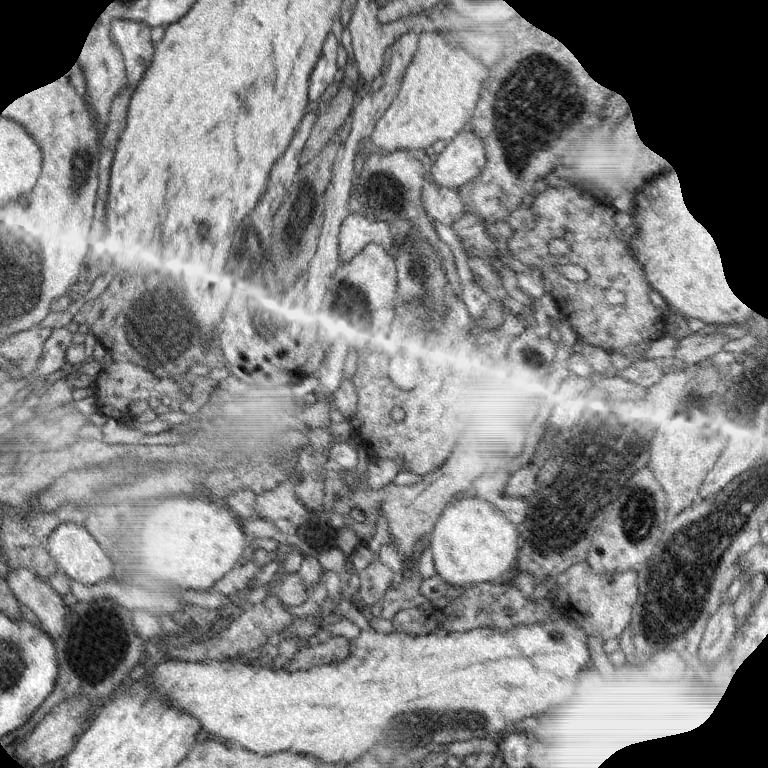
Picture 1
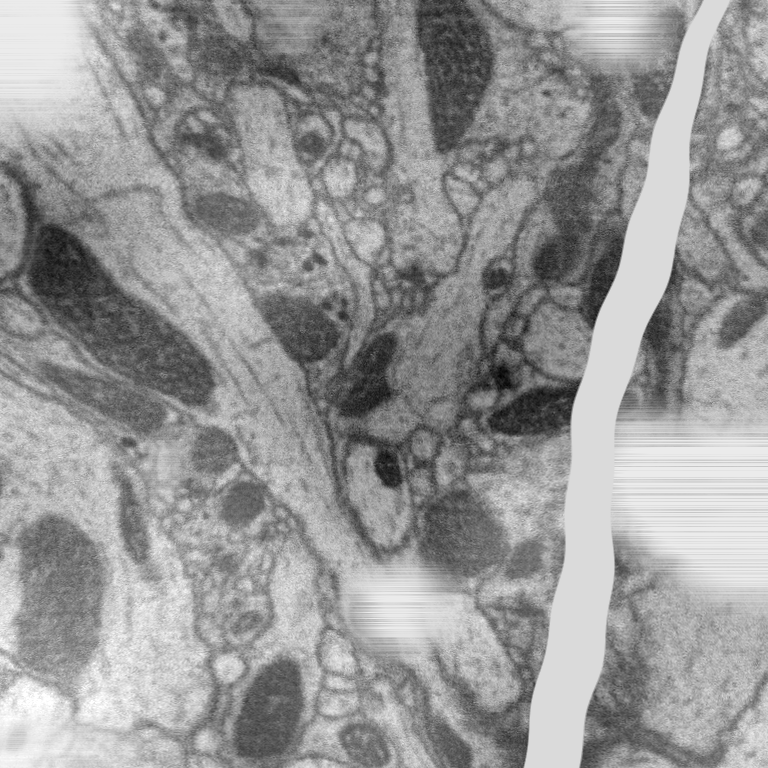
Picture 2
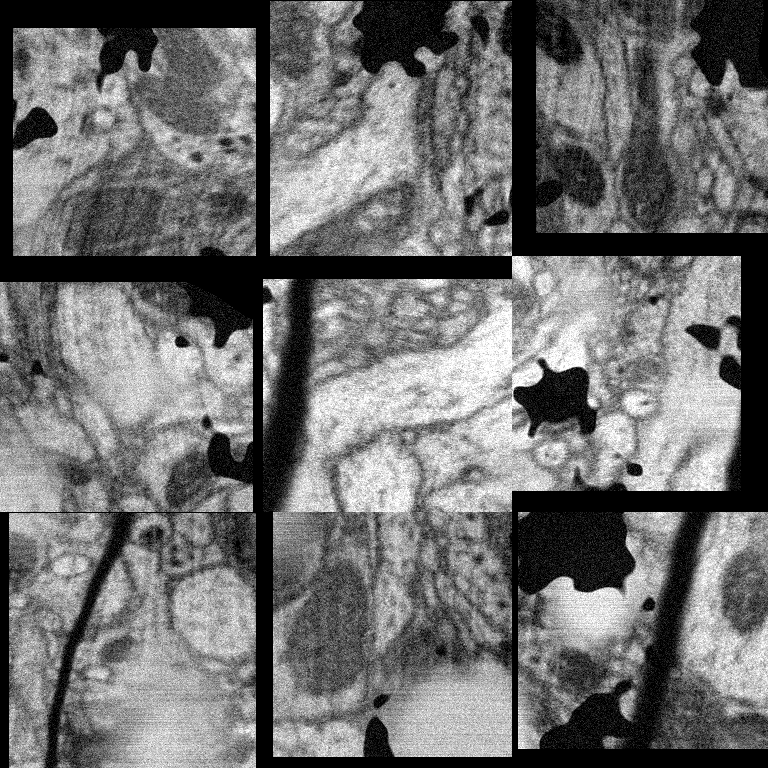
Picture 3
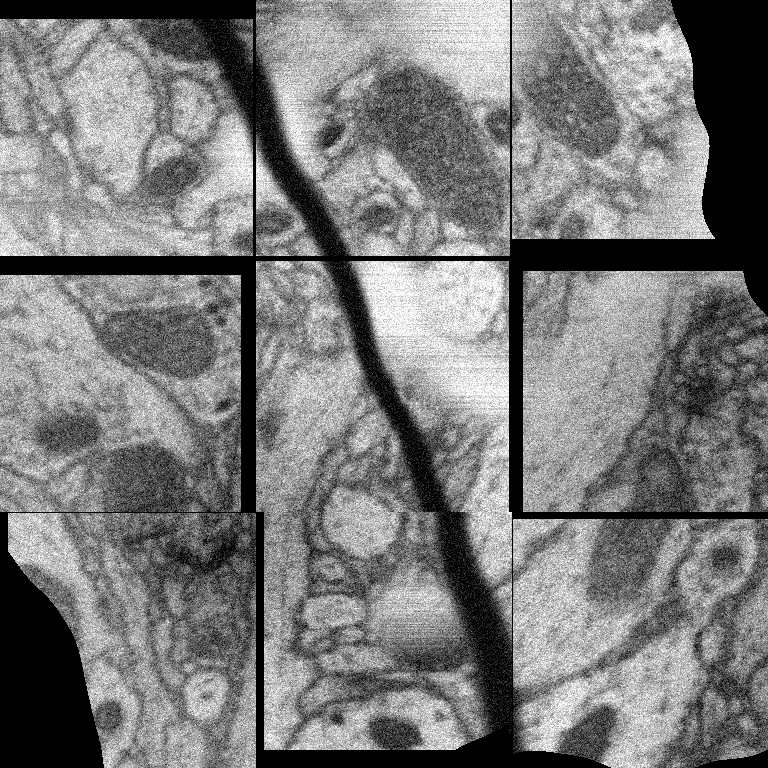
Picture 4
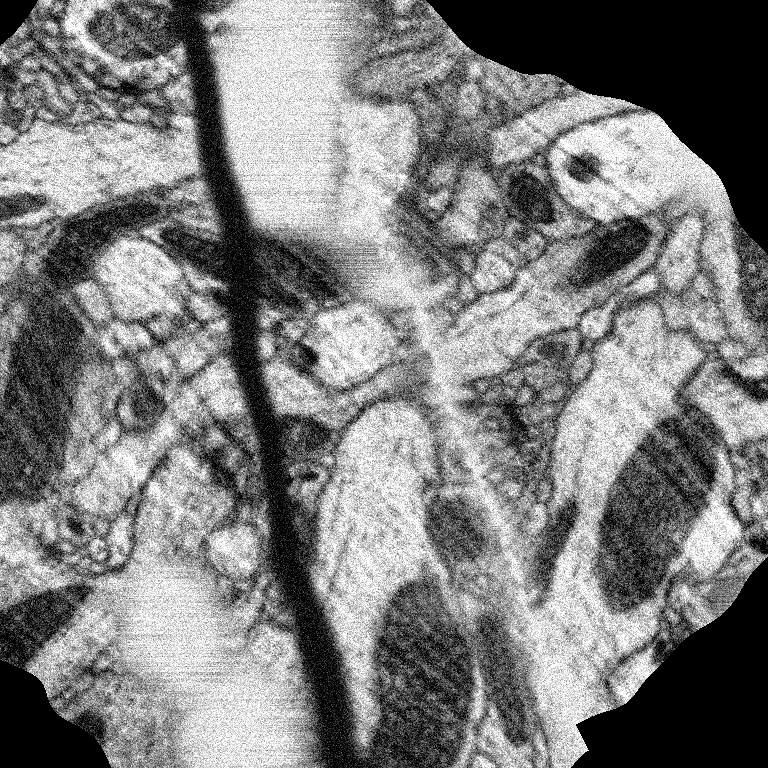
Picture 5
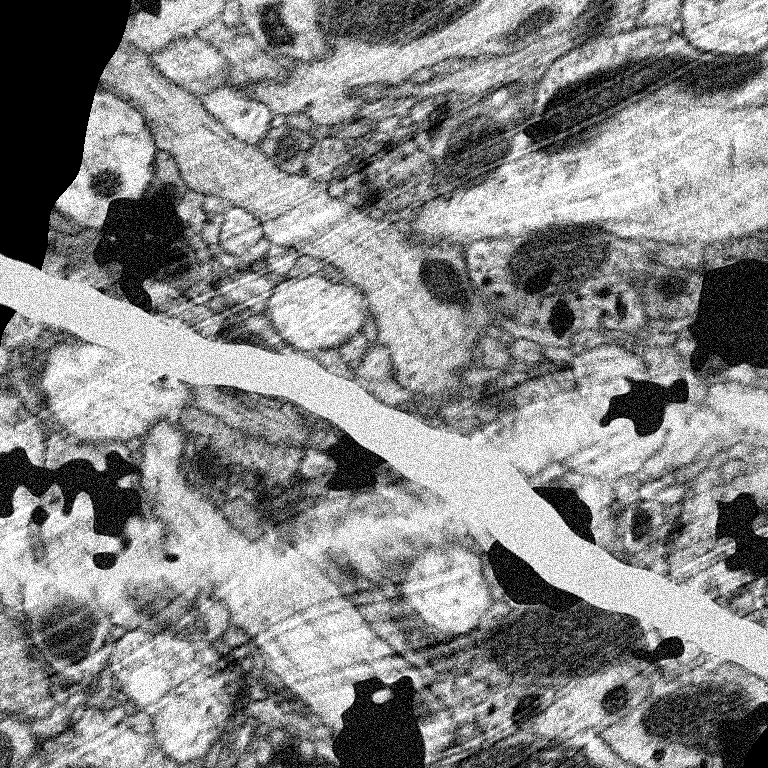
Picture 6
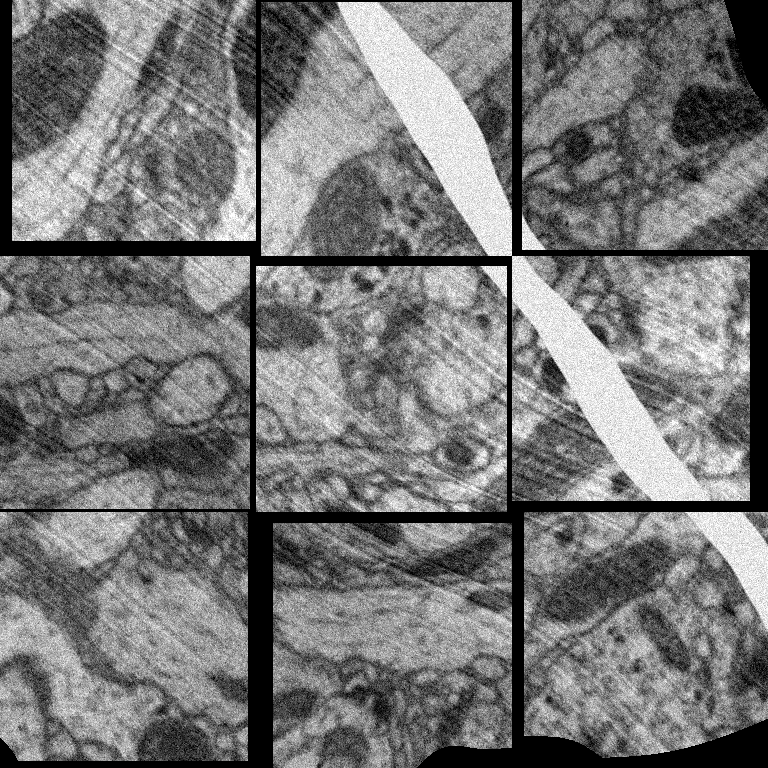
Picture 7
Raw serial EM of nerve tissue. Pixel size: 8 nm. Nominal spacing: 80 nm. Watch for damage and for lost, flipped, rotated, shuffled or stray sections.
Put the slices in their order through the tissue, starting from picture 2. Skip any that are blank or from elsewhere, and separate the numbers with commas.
2, 5, 7, 6, 4, 1, 3

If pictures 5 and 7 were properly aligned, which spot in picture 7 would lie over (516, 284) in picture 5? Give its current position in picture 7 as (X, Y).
(55, 371)

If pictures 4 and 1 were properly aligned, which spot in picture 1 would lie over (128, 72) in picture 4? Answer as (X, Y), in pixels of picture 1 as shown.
(455, 105)

